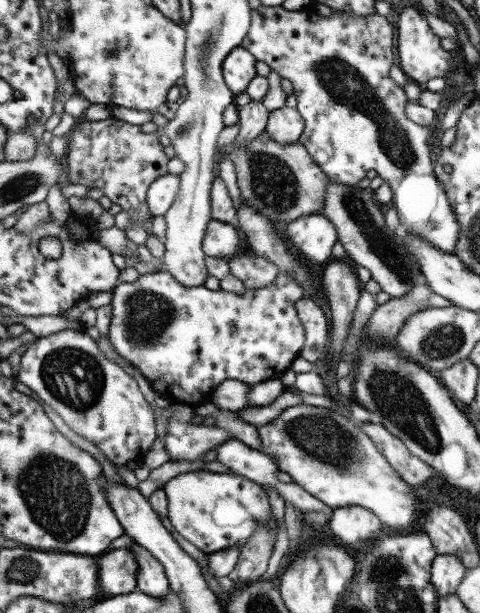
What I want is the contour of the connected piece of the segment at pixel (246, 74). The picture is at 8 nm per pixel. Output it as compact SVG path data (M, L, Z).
M235 47L222 60L221 73L224 84L230 93L237 96L244 93L250 79L255 77L255 60L247 49Z

